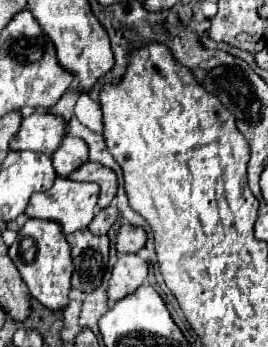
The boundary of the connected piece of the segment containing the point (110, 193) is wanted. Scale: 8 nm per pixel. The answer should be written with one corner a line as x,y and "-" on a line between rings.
86,161
82,167
78,167
72,175
74,181
94,181
100,185
100,199
98,199
98,207
108,207
110,201
116,197
116,189
118,189
118,179
116,173
100,163
92,163

